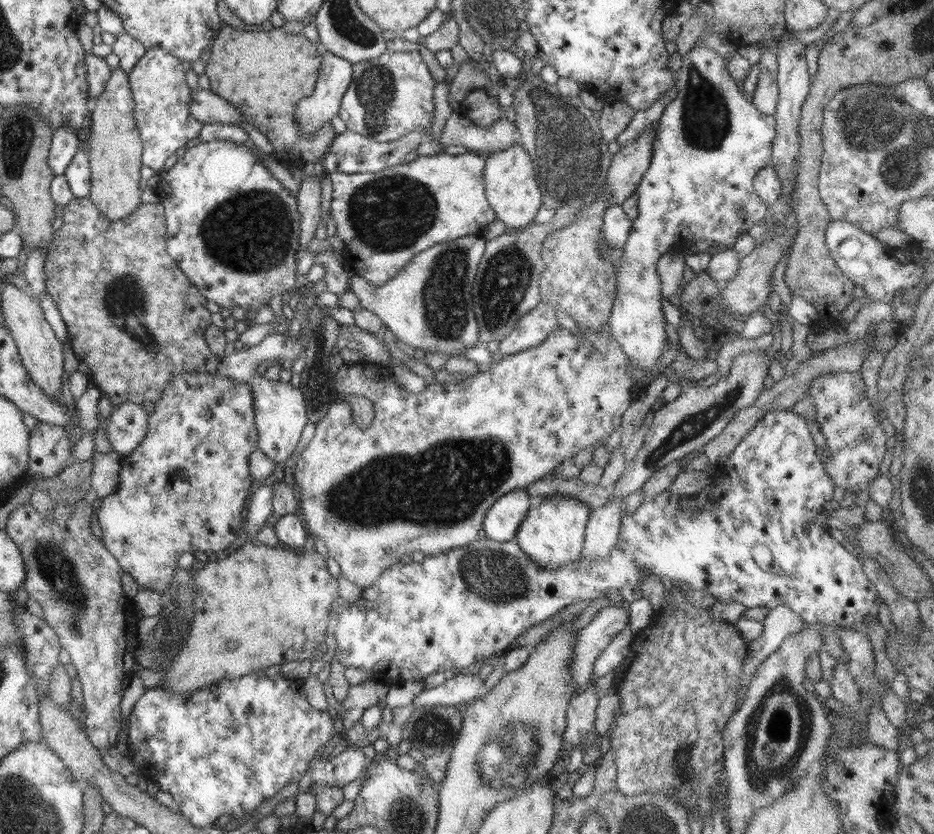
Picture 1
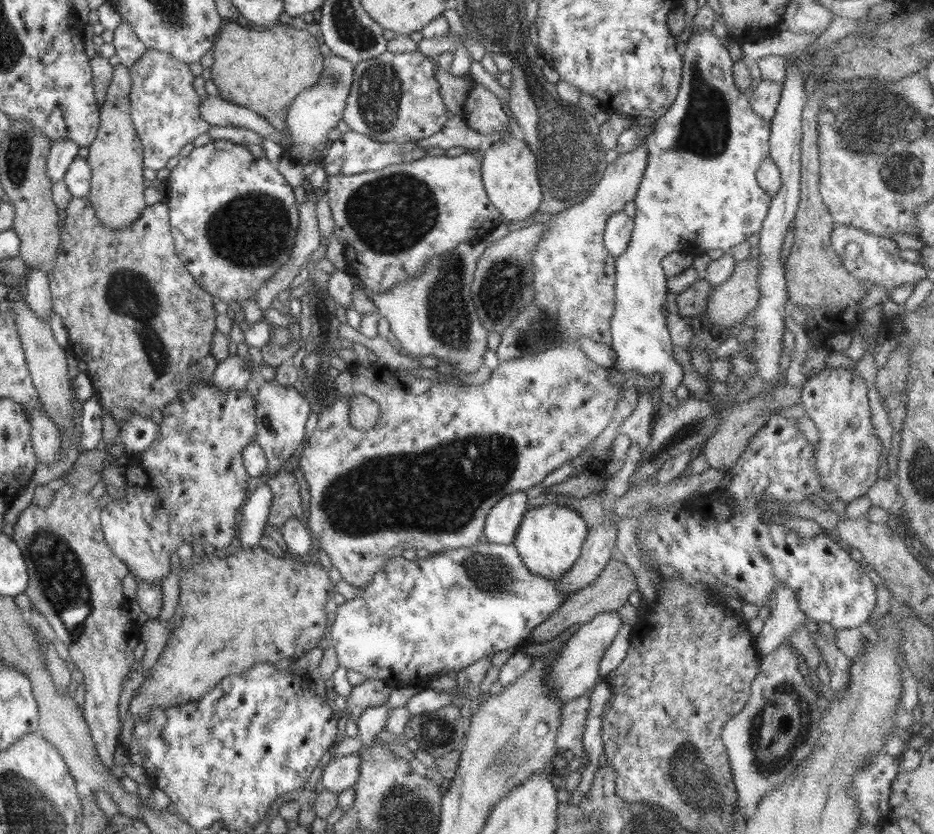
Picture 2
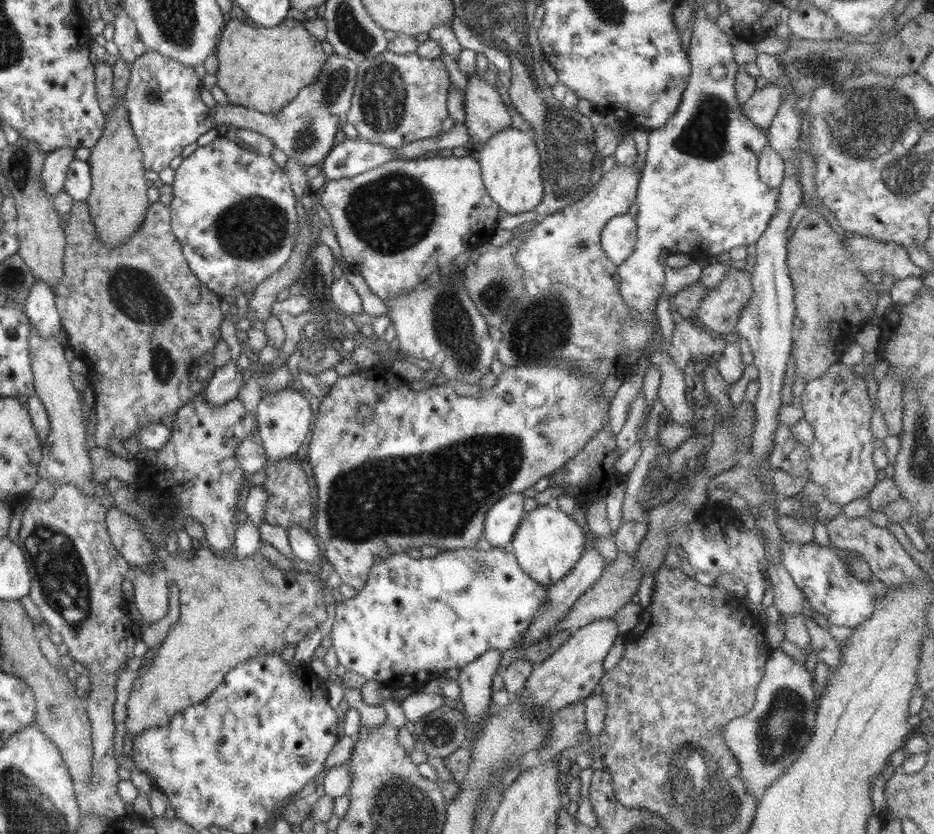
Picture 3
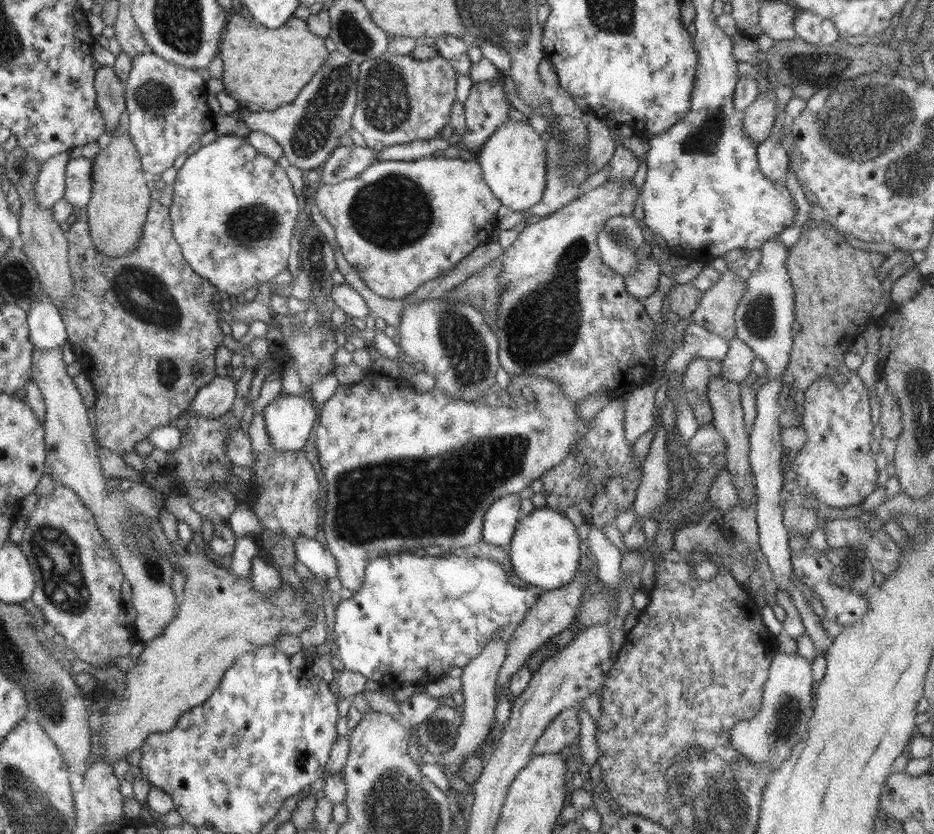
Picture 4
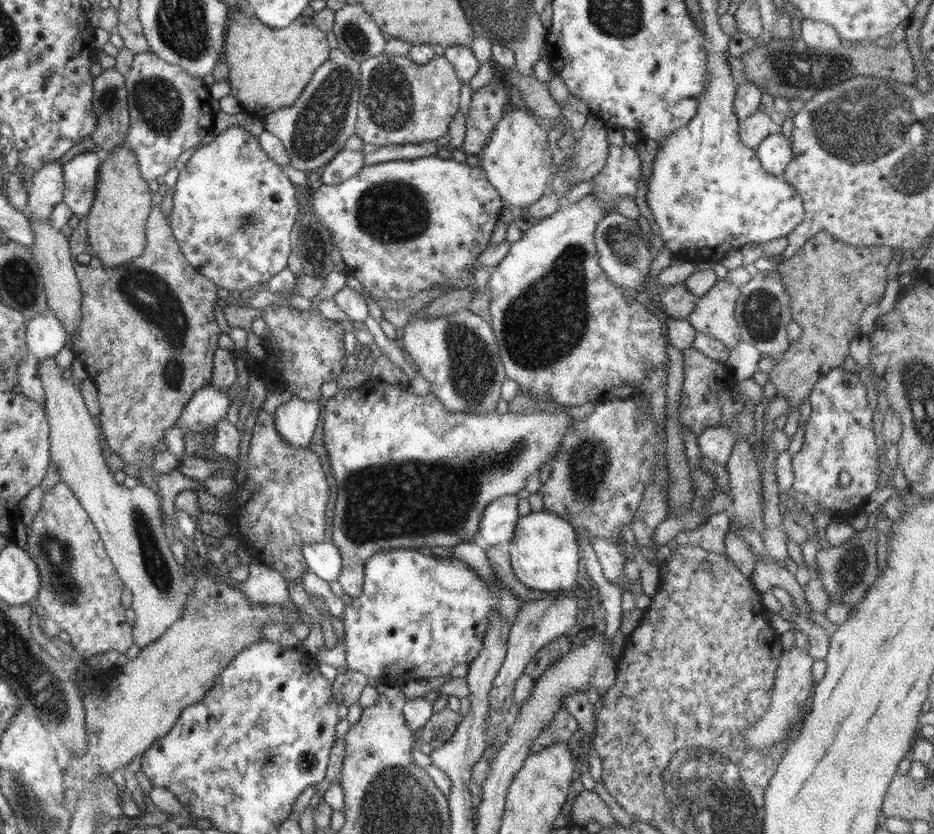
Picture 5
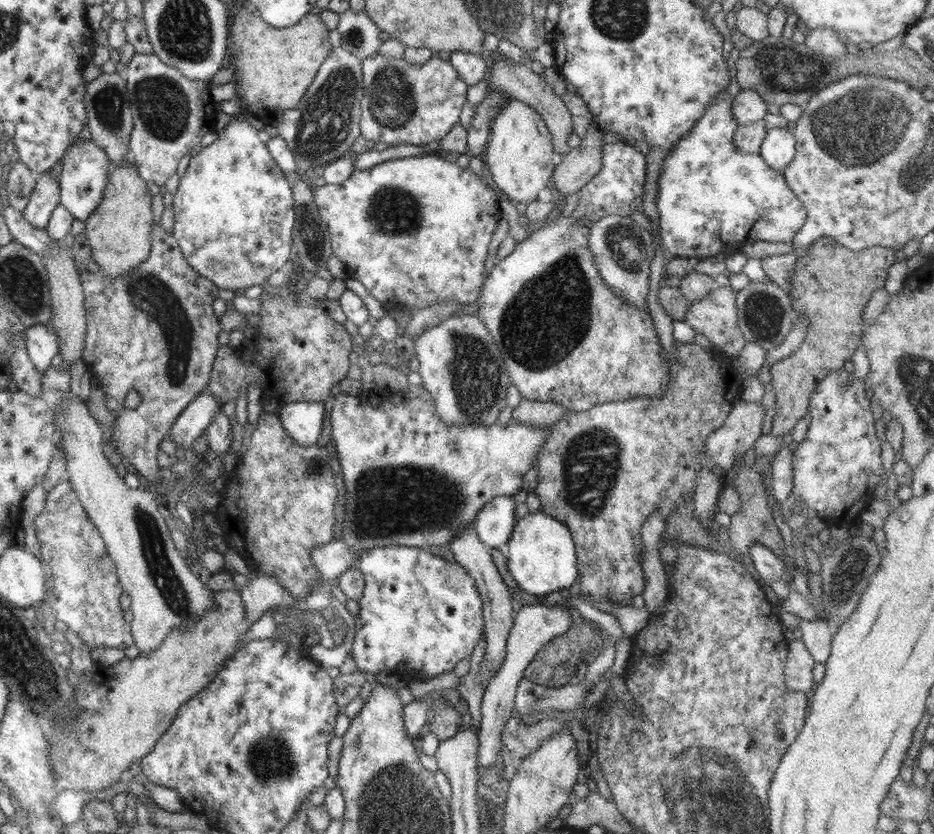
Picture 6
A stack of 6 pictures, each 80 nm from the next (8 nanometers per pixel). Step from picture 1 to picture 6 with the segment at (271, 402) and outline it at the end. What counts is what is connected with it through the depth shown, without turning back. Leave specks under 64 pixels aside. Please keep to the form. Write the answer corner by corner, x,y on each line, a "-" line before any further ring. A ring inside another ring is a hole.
320,402
286,403
280,410
280,421
286,433
298,445
317,445
323,429
326,406

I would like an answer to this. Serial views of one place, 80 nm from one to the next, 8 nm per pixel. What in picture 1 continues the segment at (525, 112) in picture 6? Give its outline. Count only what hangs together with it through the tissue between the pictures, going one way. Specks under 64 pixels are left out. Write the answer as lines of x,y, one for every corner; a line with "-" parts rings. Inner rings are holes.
518,141
506,150
486,155
484,176
486,199
496,218
504,222
508,231
523,229
534,222
543,207
542,192
534,176
532,159

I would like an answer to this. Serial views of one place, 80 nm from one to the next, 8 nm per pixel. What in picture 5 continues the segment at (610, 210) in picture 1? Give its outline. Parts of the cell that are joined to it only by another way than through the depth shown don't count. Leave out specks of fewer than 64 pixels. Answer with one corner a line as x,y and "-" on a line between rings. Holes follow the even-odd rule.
608,212
597,224
594,240
599,254
599,264
609,279
632,295
642,292
649,278
646,276
649,265
658,253
649,237
638,226
637,221
616,212

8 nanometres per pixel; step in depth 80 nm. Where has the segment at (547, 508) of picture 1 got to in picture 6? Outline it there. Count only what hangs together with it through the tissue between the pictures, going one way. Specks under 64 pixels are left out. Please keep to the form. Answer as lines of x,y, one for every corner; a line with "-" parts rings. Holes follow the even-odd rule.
538,510
527,513
515,523
508,542
508,570
514,582
532,596
546,596
550,592
568,589
578,580
579,568
575,542
568,527
559,520

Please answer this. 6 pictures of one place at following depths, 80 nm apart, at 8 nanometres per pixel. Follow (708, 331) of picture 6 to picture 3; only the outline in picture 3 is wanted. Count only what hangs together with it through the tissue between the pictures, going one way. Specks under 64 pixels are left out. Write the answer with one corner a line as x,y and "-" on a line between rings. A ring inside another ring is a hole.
729,267
718,286
707,289
697,316
706,328
732,338
742,309
748,304
753,290
751,273

